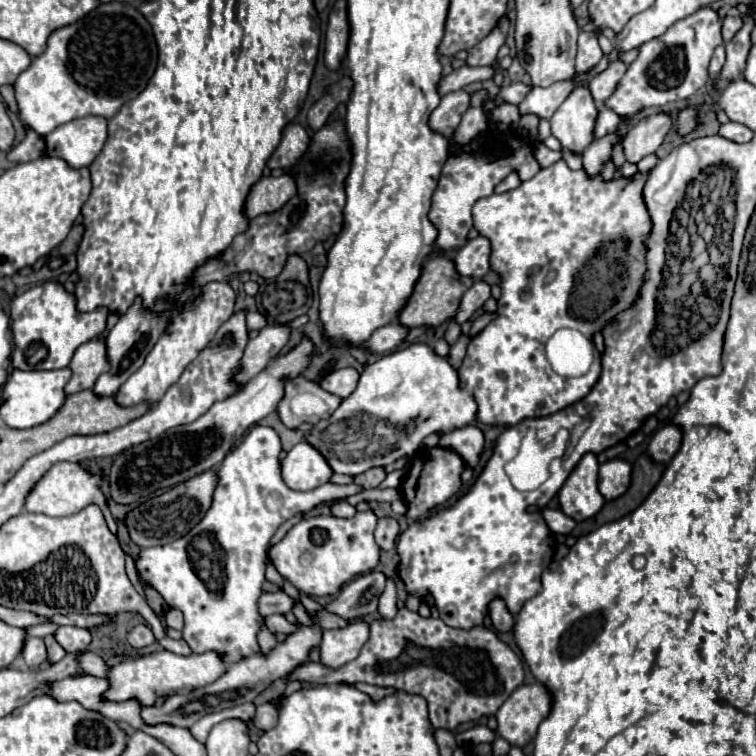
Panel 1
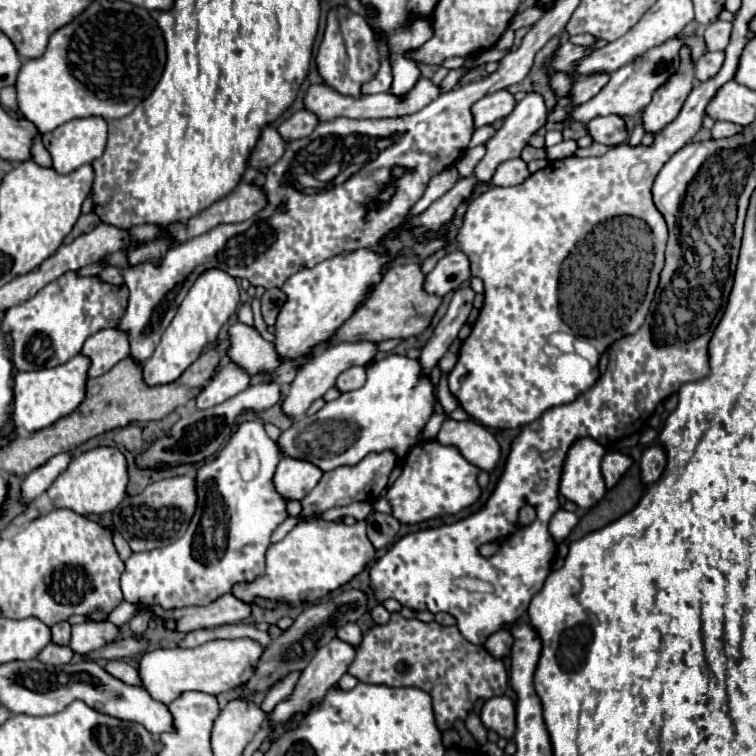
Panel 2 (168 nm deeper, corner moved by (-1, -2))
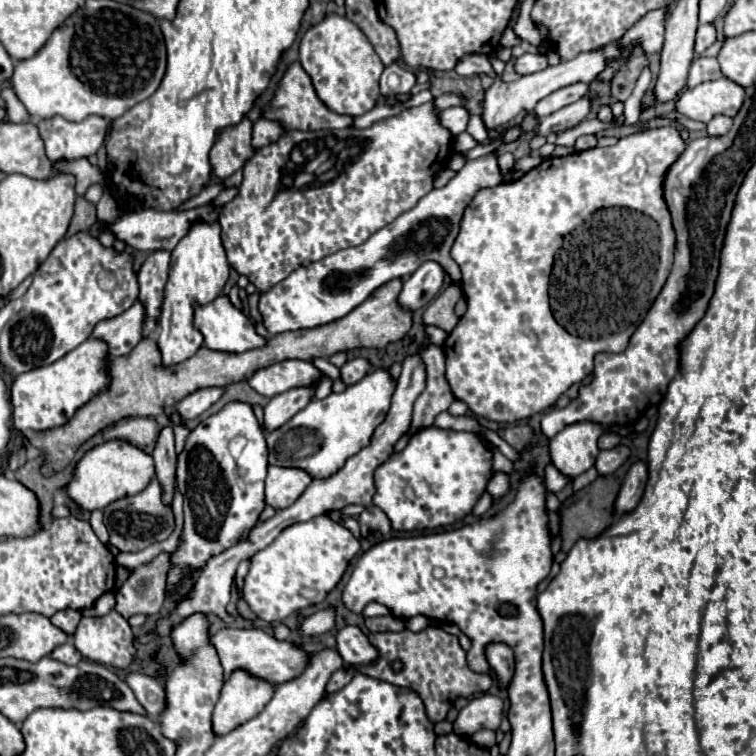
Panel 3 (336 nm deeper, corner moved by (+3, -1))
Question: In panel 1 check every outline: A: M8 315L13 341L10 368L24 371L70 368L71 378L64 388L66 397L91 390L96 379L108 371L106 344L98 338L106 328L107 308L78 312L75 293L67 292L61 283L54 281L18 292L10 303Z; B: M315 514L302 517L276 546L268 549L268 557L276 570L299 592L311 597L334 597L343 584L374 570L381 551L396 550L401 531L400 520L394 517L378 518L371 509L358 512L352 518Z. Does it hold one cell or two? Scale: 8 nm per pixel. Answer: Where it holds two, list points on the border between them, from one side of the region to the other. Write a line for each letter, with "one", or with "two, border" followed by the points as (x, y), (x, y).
A: two, border (97, 338), (89, 339), (82, 343), (72, 354), (68, 366)
B: two, border (380, 518), (375, 527), (374, 538), (381, 550)

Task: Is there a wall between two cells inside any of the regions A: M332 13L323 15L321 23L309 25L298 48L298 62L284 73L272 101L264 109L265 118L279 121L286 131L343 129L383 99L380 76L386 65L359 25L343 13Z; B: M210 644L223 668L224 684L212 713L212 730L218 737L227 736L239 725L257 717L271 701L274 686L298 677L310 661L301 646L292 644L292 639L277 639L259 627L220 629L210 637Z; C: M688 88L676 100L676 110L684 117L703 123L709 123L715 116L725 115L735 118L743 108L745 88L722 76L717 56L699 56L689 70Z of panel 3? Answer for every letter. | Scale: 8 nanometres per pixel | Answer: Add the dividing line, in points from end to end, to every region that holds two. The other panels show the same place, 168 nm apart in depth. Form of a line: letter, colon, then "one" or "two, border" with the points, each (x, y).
A: two, border (299, 61), (299, 65), (310, 78), (316, 94), (332, 110), (354, 116)
B: two, border (224, 681), (235, 671), (241, 670), (259, 679), (267, 680), (274, 685)
C: two, border (721, 76), (704, 82), (688, 88)

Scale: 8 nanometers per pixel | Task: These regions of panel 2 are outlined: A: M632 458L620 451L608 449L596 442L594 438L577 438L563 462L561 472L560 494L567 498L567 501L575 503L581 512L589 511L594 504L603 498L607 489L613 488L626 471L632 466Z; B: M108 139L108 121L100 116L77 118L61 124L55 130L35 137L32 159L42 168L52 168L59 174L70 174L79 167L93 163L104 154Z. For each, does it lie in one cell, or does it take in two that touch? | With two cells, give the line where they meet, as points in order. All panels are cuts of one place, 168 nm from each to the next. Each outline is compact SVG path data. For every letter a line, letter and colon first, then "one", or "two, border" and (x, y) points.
A: two, border (607, 448), (602, 456), (600, 472), (604, 484), (608, 488)
B: two, border (41, 136), (41, 143), (50, 156), (52, 166)

